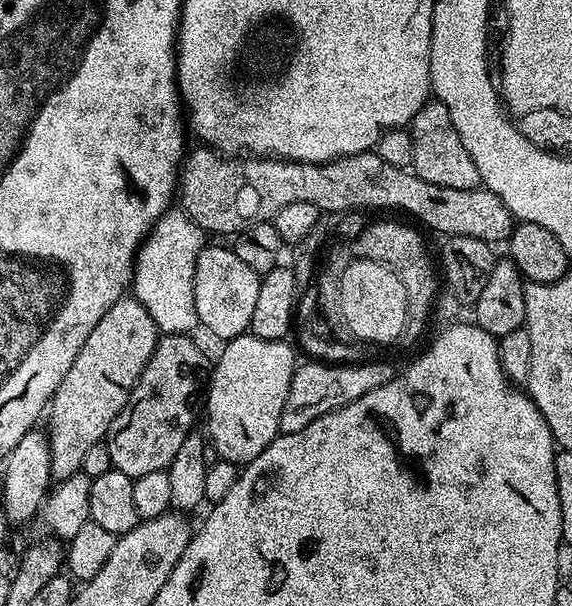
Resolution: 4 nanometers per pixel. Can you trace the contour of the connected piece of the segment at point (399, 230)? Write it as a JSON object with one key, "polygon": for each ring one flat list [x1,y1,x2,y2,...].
{"polygon":[[375,222,364,230,362,227,349,242,350,253,355,258,385,263,399,277,401,284,405,284,407,319,403,329,404,343,415,342,422,336,423,329,427,326,427,317,431,314,431,305,435,302,435,278,437,282,437,270,433,265,432,255,431,258,427,255,427,246,423,243,422,236,414,230,414,225,411,226,406,226,403,222]]}

